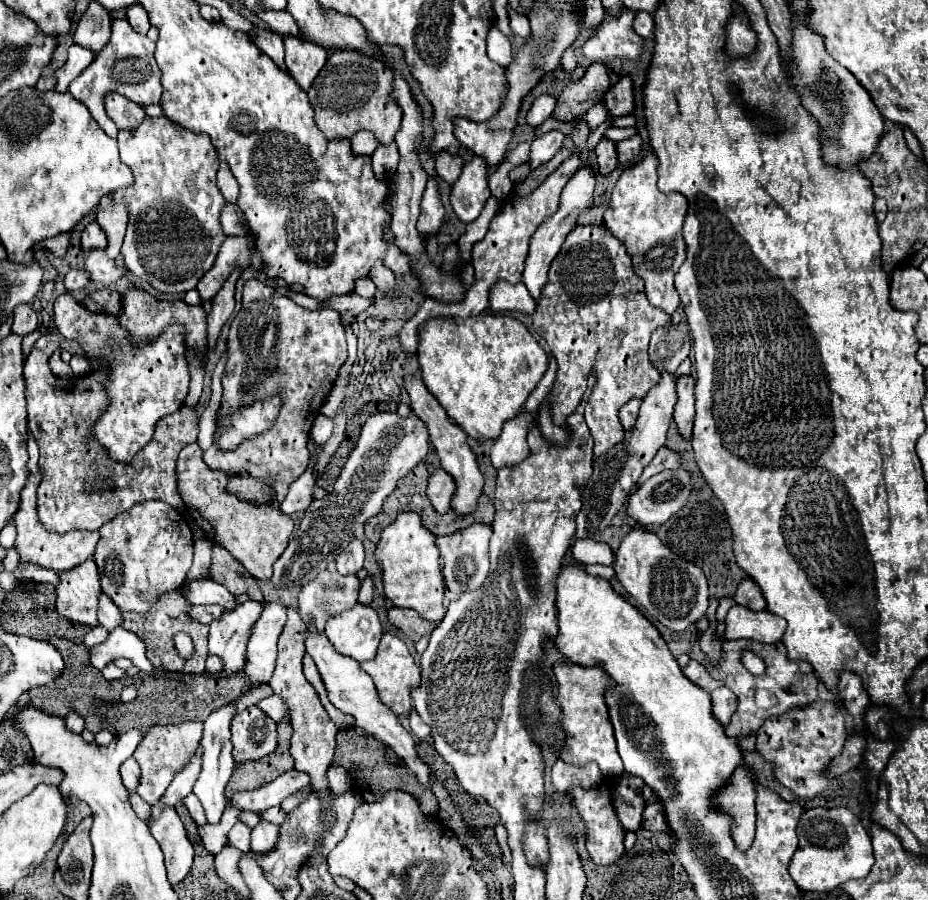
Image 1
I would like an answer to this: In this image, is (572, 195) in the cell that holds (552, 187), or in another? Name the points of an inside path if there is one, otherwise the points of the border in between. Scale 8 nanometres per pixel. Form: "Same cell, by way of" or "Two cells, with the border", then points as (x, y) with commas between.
Two cells, with the border (525, 262), (532, 235), (549, 216), (554, 215), (557, 211), (564, 187), (583, 163)

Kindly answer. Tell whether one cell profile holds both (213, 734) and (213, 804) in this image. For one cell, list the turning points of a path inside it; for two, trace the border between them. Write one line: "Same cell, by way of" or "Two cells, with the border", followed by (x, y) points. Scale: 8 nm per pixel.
Same cell, by way of (218, 738), (209, 793)

